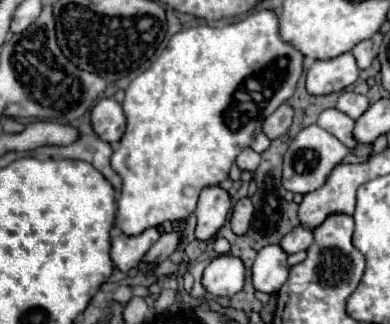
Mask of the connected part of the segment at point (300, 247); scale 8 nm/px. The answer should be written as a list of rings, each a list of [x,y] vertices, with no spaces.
[[[299,223],[293,231],[289,231],[283,239],[281,239],[281,247],[287,251],[287,253],[297,253],[297,251],[305,251],[309,245],[313,243],[313,231]]]

